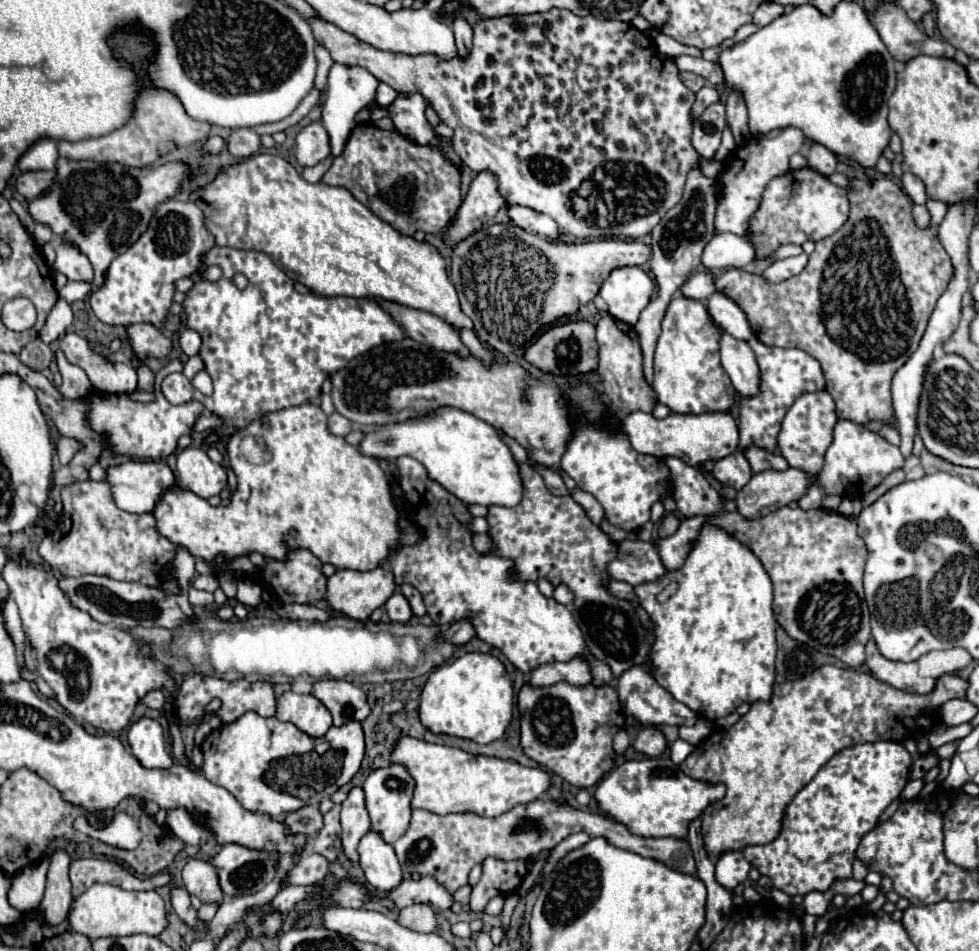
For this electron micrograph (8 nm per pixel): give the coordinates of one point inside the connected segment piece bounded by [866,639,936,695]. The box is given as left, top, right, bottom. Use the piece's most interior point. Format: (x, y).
(905, 676)

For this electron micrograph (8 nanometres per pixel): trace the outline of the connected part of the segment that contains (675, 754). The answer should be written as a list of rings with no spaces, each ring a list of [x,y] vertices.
[[[676,739],[674,741],[674,745],[669,748],[670,750],[670,759],[676,763],[676,765],[680,765],[690,753],[692,753],[692,745],[690,743],[686,743],[686,741],[682,741],[682,739]]]

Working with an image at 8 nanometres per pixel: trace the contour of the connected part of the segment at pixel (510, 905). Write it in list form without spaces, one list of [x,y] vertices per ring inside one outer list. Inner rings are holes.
[[[514,893],[514,895],[506,895],[506,905],[504,905],[504,911],[502,911],[502,927],[504,929],[508,929],[508,923],[510,923],[510,915],[512,915],[512,909],[516,907],[516,903],[518,903],[518,895]]]

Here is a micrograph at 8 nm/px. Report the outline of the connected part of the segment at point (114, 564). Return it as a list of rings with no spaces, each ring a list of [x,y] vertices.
[[[82,481],[62,489],[64,511],[54,531],[38,545],[40,557],[64,577],[82,577],[88,573],[106,575],[118,581],[138,581],[148,587],[160,587],[164,593],[180,593],[176,585],[160,585],[162,571],[172,563],[176,545],[156,531],[156,521],[150,513],[126,513],[114,507],[106,481]]]

